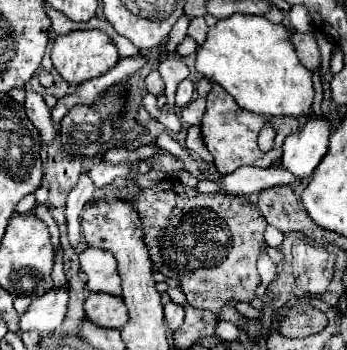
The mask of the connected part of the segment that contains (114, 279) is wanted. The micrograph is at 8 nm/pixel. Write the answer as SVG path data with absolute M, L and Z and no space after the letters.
M87 247L81 255L81 269L87 275L87 287L91 291L103 291L121 297L121 279L117 275L117 261L105 249Z

